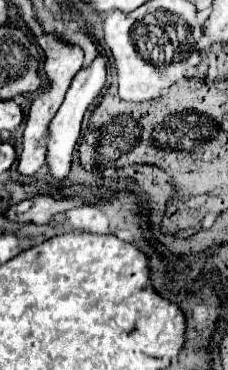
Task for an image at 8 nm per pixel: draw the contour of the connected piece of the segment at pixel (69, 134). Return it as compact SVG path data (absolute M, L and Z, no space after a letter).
M97 52L95 60L93 60L89 66L83 66L83 68L75 74L75 78L73 78L73 82L71 82L67 94L65 94L65 100L63 100L61 108L57 110L53 122L51 122L51 138L49 138L49 146L47 146L47 148L49 148L47 166L49 166L51 174L53 174L53 178L59 180L59 182L69 174L71 156L73 156L75 144L77 144L79 134L81 134L83 116L85 116L85 112L89 110L89 106L95 102L95 98L99 98L101 92L103 92L105 86L107 86L107 70L109 70L109 60L105 58L105 54Z

